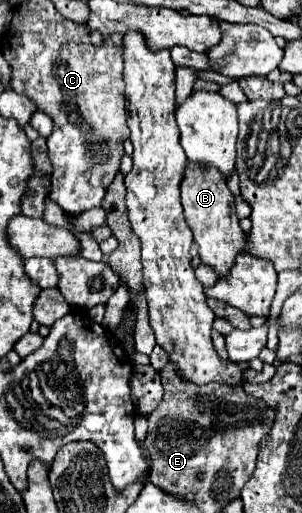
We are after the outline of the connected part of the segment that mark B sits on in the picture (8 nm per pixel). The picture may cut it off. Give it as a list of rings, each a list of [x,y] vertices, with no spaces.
[[[188,164],[180,188],[184,216],[194,234],[194,242],[198,244],[198,256],[202,264],[210,266],[218,278],[226,278],[236,262],[236,256],[246,244],[246,236],[238,224],[232,192],[216,168],[200,168],[194,164]]]

